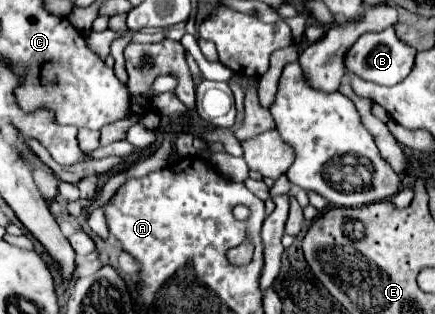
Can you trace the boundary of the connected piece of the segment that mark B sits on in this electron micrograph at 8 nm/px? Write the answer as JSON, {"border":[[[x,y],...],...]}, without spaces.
{"border":[[[388,28],[388,30],[382,30],[382,32],[362,34],[358,38],[358,42],[354,42],[350,46],[350,50],[346,52],[344,66],[346,66],[346,72],[352,72],[352,74],[356,74],[356,76],[360,76],[368,82],[396,84],[396,82],[402,82],[410,74],[412,64],[414,64],[414,56],[416,56],[414,46],[400,42],[400,38],[396,36],[396,30]]]}

